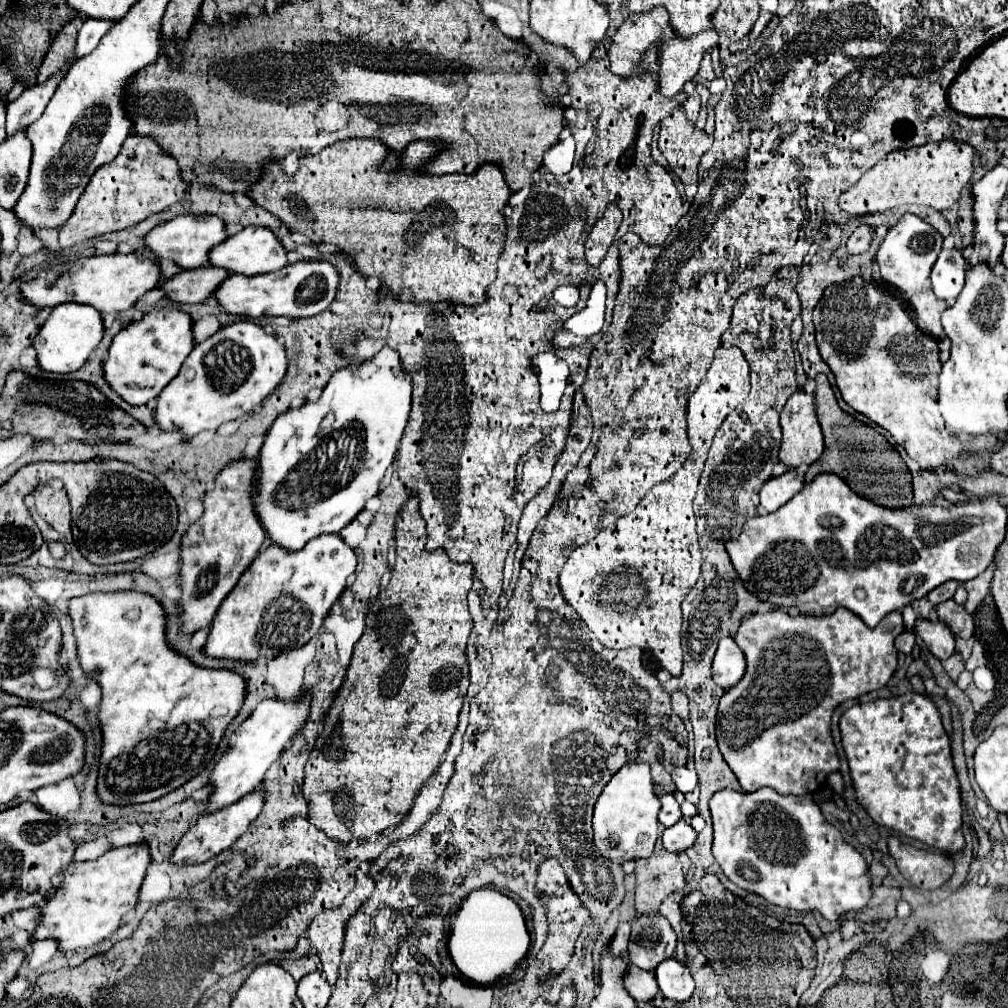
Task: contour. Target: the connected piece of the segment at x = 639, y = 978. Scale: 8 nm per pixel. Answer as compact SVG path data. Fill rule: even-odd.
M630 965L624 975L624 987L632 995L632 999L646 1003L652 1001L652 997L660 991L654 971L642 971L634 965Z

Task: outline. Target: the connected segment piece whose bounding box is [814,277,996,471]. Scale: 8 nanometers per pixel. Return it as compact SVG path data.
M852 277L850 281L830 285L814 309L814 327L820 355L834 373L842 399L854 411L866 415L870 421L886 429L894 437L894 441L904 447L908 457L920 463L922 469L930 471L932 467L942 465L962 453L972 455L992 451L996 447L994 435L972 437L946 433L944 419L938 411L938 375L942 367L942 363L938 361L938 341L922 333L894 297L884 295L862 277Z

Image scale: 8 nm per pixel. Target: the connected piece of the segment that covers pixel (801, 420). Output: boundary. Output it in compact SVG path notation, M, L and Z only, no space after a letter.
M796 391L784 405L782 415L780 415L780 427L782 427L782 445L780 445L780 461L796 469L800 465L812 465L814 461L820 459L824 453L824 441L822 441L822 431L816 419L816 407L814 407L814 395L808 395L804 391Z

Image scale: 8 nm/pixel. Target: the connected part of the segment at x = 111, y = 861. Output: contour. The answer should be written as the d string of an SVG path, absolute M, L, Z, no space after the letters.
M140 843L110 849L94 861L70 863L62 875L60 887L46 895L46 903L40 907L42 919L32 933L32 941L50 937L58 941L62 953L74 953L108 939L118 929L122 917L136 907L138 889L148 865L150 851Z

